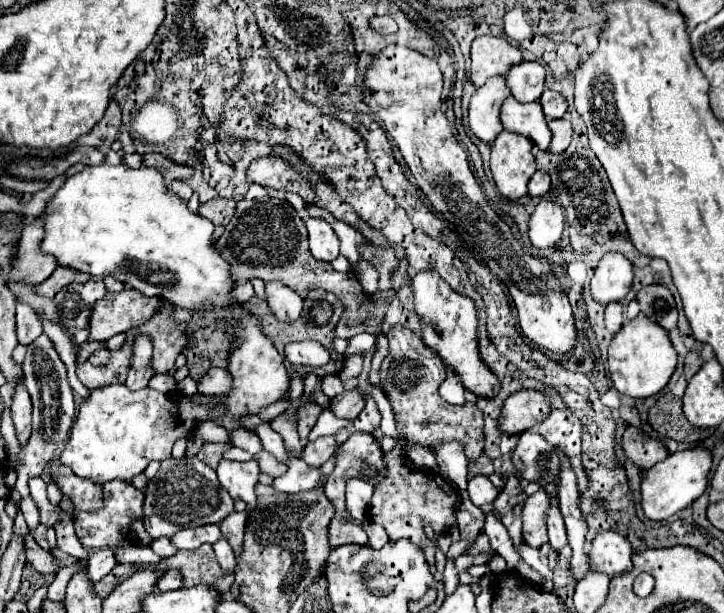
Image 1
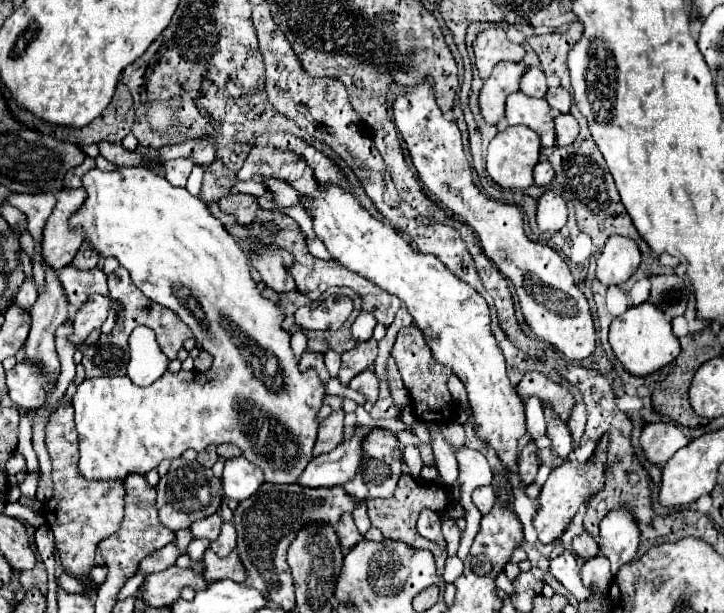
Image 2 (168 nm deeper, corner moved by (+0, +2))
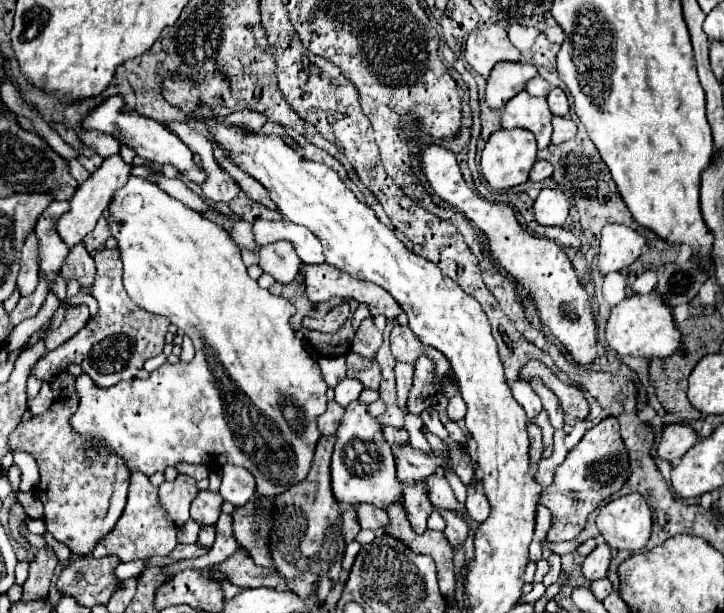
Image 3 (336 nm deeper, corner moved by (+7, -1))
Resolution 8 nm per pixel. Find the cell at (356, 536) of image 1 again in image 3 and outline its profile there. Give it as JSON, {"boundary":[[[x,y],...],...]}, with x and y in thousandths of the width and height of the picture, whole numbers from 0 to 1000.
{"boundary":[[[481,830],[472,837],[472,876],[478,886],[483,886],[497,866],[497,856],[492,853],[492,837],[489,830]]]}

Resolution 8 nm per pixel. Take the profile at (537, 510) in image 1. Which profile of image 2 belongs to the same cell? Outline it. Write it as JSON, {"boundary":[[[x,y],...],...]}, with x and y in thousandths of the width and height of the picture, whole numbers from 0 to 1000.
{"boundary":[[[838,708],[830,715],[827,728],[822,731],[819,744],[814,747],[814,754],[802,757],[797,750],[783,750],[761,770],[761,777],[750,790],[750,799],[744,809],[747,832],[742,835],[742,845],[736,848],[736,858],[750,887],[761,887],[769,878],[775,878],[775,871],[780,868],[783,855],[791,848],[791,842],[797,838],[802,822],[814,809],[822,809],[825,803],[830,803],[836,796],[836,770],[838,770]]]}

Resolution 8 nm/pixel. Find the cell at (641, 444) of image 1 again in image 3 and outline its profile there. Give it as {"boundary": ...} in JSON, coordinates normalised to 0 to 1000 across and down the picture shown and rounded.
{"boundary":[[[942,690],[920,693],[914,700],[914,716],[909,723],[909,746],[934,759],[939,746],[964,719],[964,710]]]}

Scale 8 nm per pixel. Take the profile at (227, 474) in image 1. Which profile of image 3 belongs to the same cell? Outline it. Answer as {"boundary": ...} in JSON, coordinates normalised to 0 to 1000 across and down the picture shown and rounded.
{"boundary":[[[326,759],[307,762],[304,808],[309,817],[320,821],[323,827],[334,827],[351,808],[351,801],[354,801],[354,788],[345,768]]]}

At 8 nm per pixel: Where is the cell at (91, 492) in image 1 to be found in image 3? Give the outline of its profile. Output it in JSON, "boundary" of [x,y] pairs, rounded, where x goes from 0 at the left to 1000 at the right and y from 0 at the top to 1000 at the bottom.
{"boundary":[[[105,641],[77,651],[61,677],[44,680],[22,697],[14,729],[17,736],[41,739],[55,762],[50,811],[61,824],[64,866],[77,883],[94,889],[102,905],[122,905],[133,886],[146,879],[160,860],[174,824],[180,768],[160,749],[160,742],[138,742],[138,736],[110,729],[110,716],[105,716],[105,706],[94,690],[105,664]]]}

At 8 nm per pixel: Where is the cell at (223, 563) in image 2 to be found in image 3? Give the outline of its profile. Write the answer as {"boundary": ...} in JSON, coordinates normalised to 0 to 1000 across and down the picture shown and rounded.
{"boundary":[[[334,896],[293,928],[304,931],[318,951],[329,958],[381,958],[390,948],[390,941],[381,931],[365,931],[365,925],[354,925],[343,902]]]}

